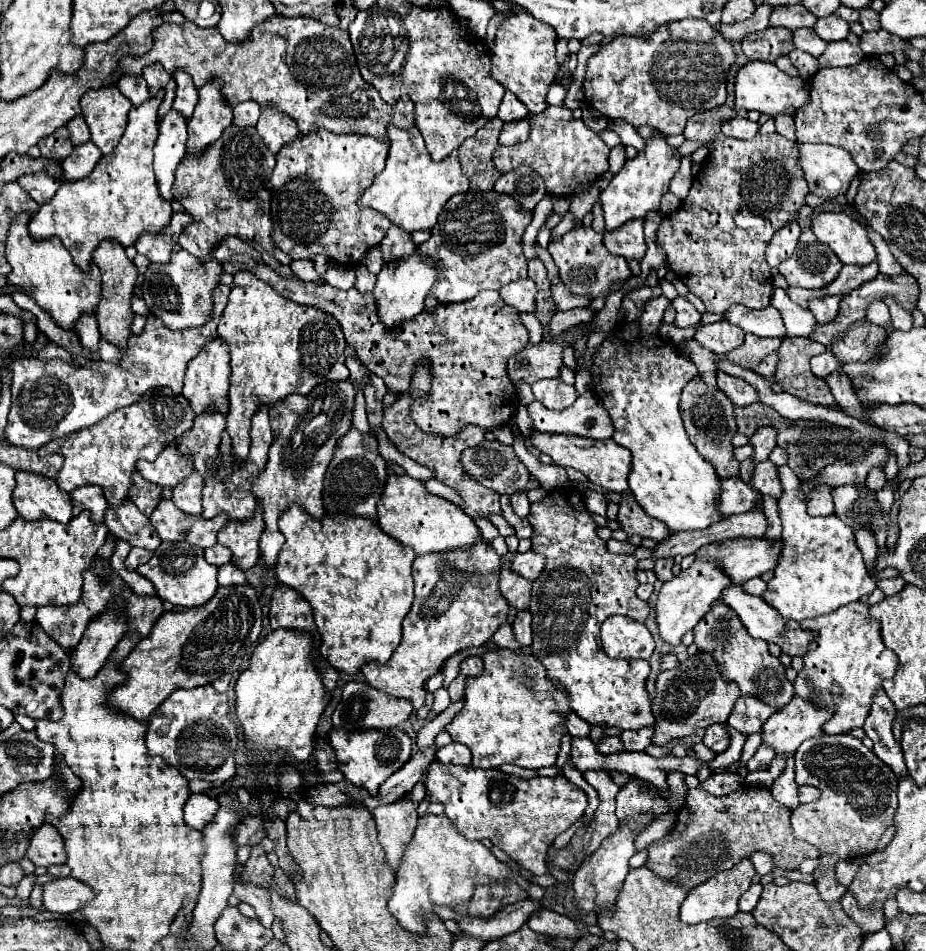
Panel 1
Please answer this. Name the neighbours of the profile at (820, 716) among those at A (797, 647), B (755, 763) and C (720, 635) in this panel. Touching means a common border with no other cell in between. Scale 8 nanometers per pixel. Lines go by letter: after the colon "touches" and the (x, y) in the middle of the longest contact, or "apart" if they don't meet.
A: apart
B: touches (768, 748)
C: touches (785, 705)

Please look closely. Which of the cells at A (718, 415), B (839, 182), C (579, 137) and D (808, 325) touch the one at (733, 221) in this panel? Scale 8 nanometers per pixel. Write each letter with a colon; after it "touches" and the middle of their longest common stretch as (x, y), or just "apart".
A: apart
B: touches (801, 169)
C: apart
D: touches (771, 295)

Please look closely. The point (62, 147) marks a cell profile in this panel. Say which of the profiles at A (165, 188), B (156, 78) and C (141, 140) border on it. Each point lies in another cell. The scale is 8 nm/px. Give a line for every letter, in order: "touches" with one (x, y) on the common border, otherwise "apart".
A: apart
B: apart
C: apart

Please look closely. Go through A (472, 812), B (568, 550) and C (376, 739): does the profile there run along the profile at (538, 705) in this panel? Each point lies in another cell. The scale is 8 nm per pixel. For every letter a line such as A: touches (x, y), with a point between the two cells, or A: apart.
A: touches (483, 768)
B: touches (550, 678)
C: apart

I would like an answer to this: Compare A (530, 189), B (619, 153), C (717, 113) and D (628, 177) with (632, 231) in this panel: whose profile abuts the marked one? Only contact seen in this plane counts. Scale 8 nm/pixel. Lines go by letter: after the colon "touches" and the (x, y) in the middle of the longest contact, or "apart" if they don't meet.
A: apart
B: apart
C: apart
D: touches (624, 224)

